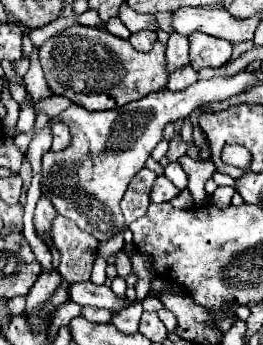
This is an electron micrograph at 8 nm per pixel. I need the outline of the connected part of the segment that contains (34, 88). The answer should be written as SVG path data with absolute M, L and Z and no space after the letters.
M34 46L32 54L30 54L30 68L24 76L24 84L26 84L26 90L28 94L34 98L34 100L40 100L40 98L50 98L50 90L46 86L46 80L44 80L44 72L42 72L42 66L40 66L40 60L38 60L38 48Z

